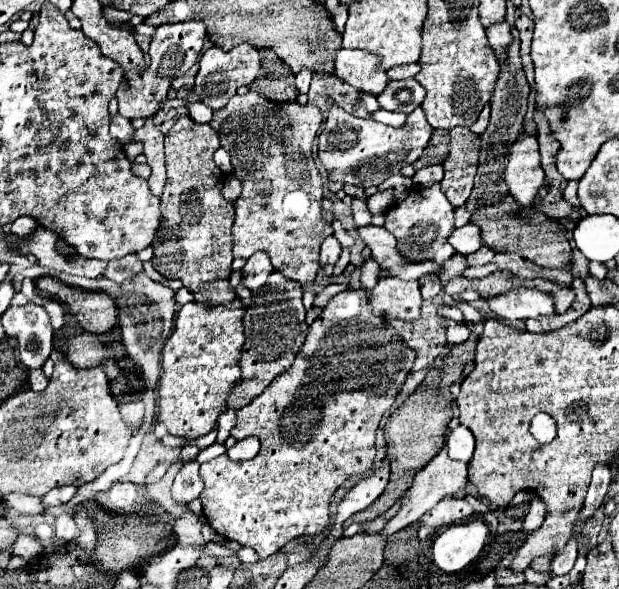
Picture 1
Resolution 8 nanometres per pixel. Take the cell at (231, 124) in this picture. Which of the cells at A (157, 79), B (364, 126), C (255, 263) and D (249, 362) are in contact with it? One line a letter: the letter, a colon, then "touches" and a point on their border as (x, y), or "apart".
A: apart
B: touches (316, 136)
C: touches (266, 252)
D: touches (298, 283)

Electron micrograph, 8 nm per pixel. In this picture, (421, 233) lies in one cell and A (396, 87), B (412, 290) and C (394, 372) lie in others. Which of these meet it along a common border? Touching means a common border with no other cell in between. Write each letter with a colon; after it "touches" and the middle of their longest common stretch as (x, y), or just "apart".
A: apart
B: apart
C: apart

